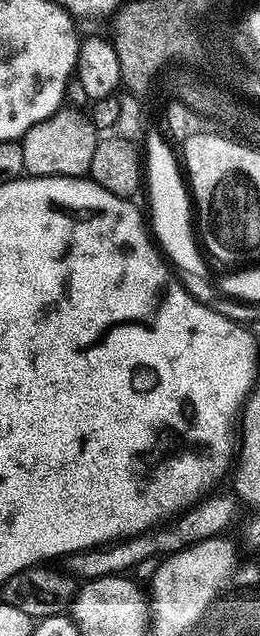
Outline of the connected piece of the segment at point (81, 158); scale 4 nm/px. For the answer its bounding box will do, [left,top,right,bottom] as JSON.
[19,107,97,177]

